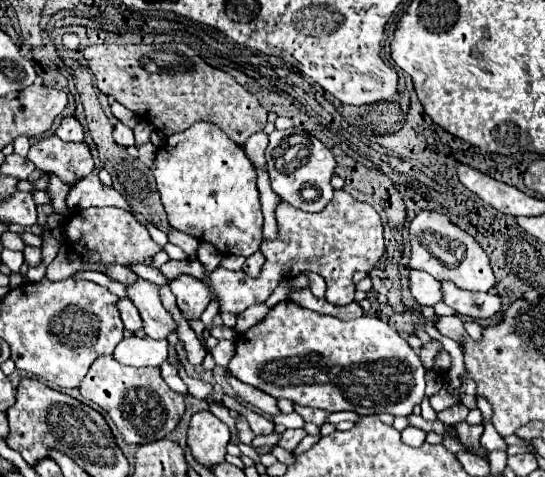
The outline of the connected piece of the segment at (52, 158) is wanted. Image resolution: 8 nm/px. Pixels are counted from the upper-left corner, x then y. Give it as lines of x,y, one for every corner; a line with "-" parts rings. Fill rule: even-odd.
48,136
40,142
36,142
34,146
30,146
28,152
28,160
32,160
36,164
36,168
48,172
48,174
56,174
64,184
76,184
78,180
86,178
92,170
94,170
94,160
90,156
90,150
86,144
74,144
74,142
62,142
58,136

